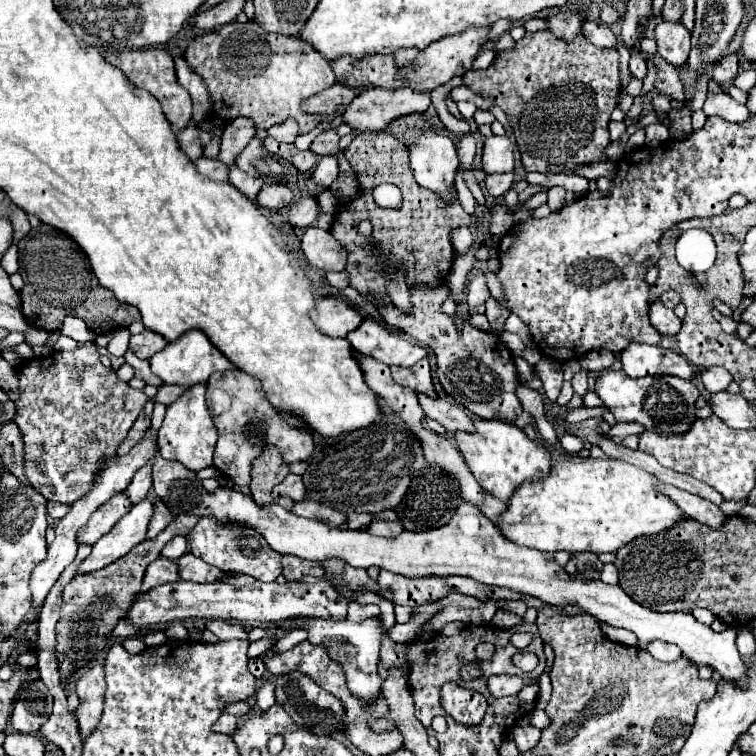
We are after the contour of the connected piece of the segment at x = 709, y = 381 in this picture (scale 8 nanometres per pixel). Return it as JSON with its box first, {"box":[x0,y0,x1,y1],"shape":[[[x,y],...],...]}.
{"box":[700,367,732,393],"shape":[[[710,367],[710,369],[704,369],[700,373],[702,377],[702,383],[704,387],[710,391],[710,393],[716,393],[716,391],[724,391],[730,381],[732,381],[732,375],[724,369],[724,367]]]}

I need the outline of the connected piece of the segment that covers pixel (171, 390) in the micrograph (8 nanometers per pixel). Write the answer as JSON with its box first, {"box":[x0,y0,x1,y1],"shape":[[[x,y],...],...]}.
{"box":[154,385,186,405],"shape":[[[162,385],[158,389],[158,395],[154,397],[156,403],[164,403],[164,405],[172,405],[182,393],[186,391],[186,387],[172,387],[172,385]]]}

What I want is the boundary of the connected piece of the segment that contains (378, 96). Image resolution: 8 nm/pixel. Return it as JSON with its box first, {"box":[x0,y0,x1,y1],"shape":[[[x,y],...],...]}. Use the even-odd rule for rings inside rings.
{"box":[342,87,430,131],"shape":[[[408,87],[402,89],[364,89],[360,95],[356,95],[352,99],[352,103],[348,105],[346,113],[342,115],[342,123],[350,125],[354,131],[382,131],[386,129],[394,119],[410,115],[410,113],[422,113],[426,111],[430,105],[430,95],[428,93],[420,93],[420,91],[412,91]]]}

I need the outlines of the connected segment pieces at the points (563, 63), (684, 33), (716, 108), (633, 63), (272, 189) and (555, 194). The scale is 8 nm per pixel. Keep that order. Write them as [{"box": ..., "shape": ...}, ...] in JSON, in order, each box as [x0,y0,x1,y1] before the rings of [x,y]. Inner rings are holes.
[{"box":[462,31,622,175],"shape":[[[552,31],[526,33],[526,37],[520,39],[512,51],[496,55],[486,71],[472,69],[462,79],[466,87],[482,97],[494,99],[494,103],[506,113],[526,171],[538,171],[544,175],[568,173],[578,165],[606,159],[604,149],[610,143],[608,123],[622,93],[618,51],[614,47],[594,47],[582,33],[572,41],[560,41],[552,35]]]},{"box":[656,21,690,67],"shape":[[[660,21],[656,25],[658,55],[670,65],[680,67],[686,63],[690,53],[690,31],[680,21]]]},{"box":[704,93,748,123],"shape":[[[708,93],[706,103],[704,103],[704,113],[708,117],[720,115],[720,117],[724,117],[728,121],[736,121],[736,123],[748,119],[748,109],[744,105],[736,103],[728,93],[718,93],[718,95]]]},{"box":[630,51,646,79],"shape":[[[632,51],[632,57],[630,57],[630,73],[638,79],[644,79],[646,77],[646,57],[640,53],[640,51]]]},{"box":[256,183,292,211],"shape":[[[268,183],[258,193],[256,201],[260,207],[266,207],[270,211],[280,211],[282,207],[288,207],[292,203],[292,189],[282,183]]]},{"box":[547,186,566,211],"shape":[[[560,186],[551,187],[548,190],[547,204],[551,211],[561,209],[565,205],[566,190]]]}]

